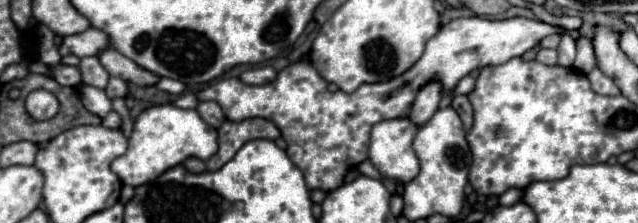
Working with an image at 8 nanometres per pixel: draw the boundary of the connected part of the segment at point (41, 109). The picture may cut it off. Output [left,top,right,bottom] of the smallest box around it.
[26,90,60,120]

